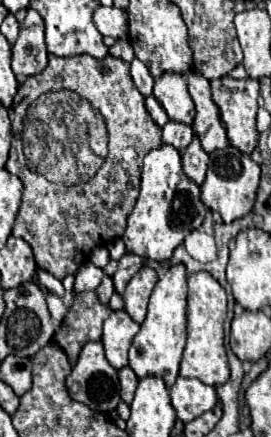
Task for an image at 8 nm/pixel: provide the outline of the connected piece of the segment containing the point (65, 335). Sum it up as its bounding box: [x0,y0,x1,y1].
[54,292,110,366]

